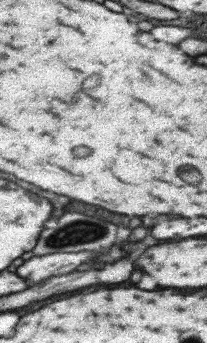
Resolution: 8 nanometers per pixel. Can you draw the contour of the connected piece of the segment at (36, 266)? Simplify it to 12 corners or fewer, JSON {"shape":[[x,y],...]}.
{"shape":[[58,252],[26,260],[16,274],[30,286],[90,262],[90,252]]}

